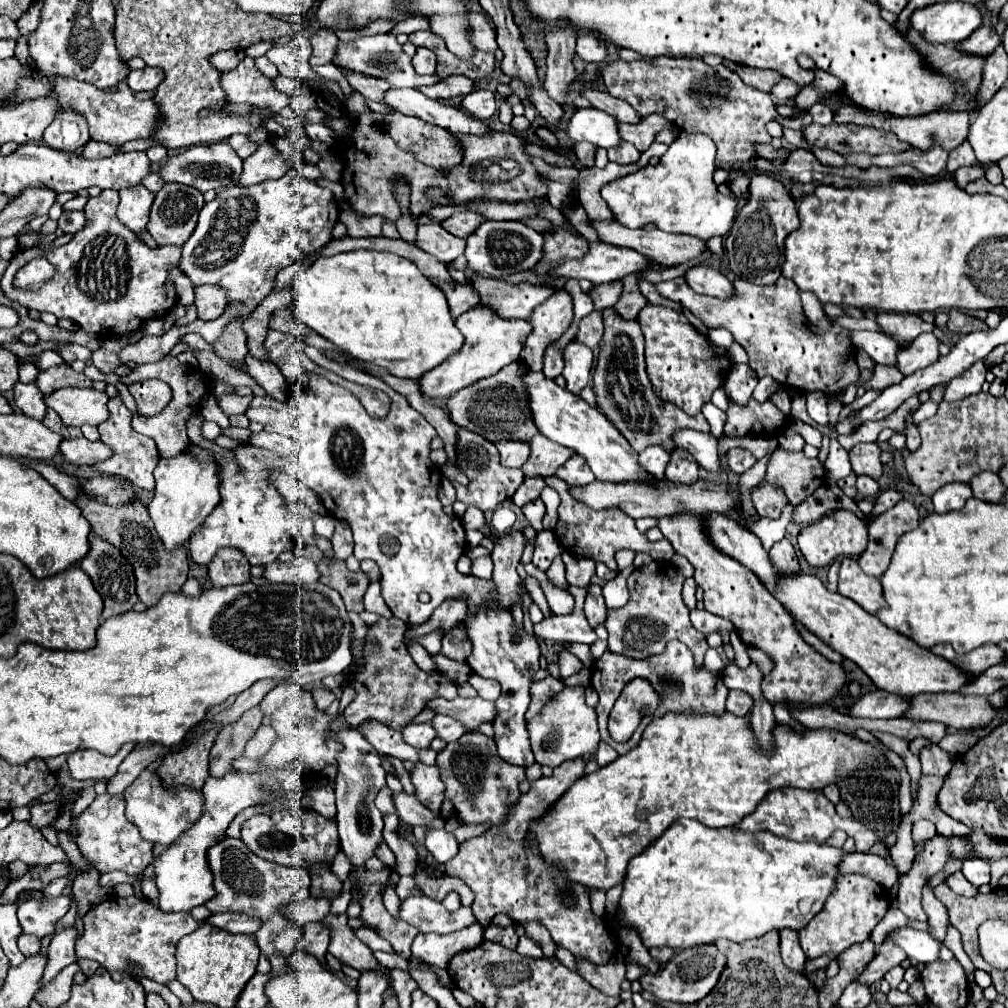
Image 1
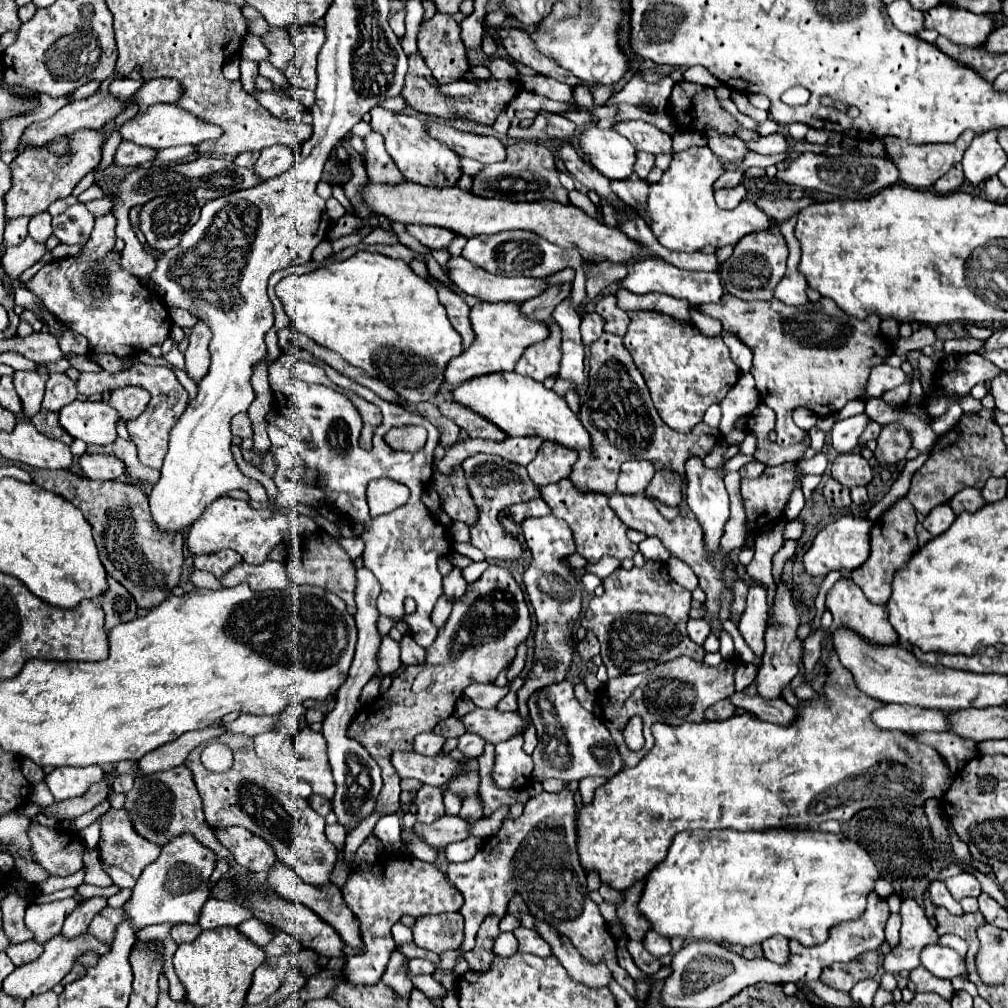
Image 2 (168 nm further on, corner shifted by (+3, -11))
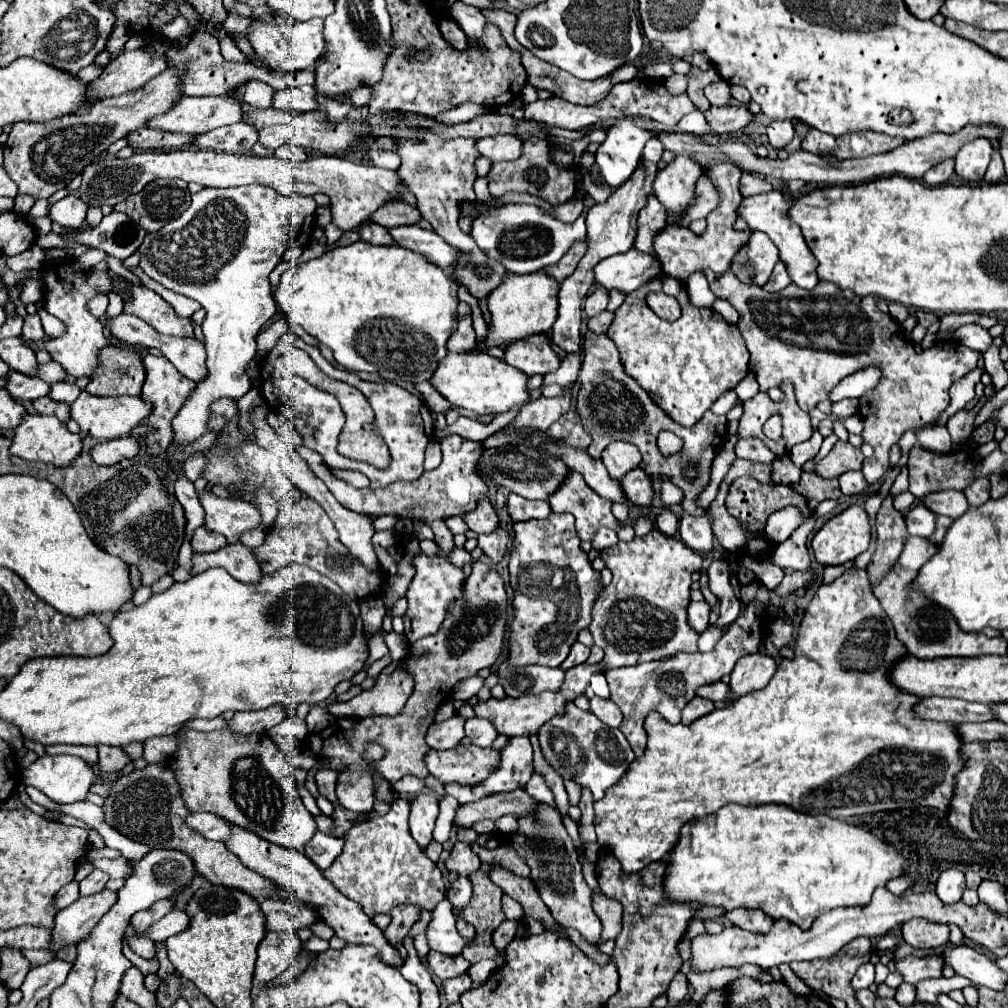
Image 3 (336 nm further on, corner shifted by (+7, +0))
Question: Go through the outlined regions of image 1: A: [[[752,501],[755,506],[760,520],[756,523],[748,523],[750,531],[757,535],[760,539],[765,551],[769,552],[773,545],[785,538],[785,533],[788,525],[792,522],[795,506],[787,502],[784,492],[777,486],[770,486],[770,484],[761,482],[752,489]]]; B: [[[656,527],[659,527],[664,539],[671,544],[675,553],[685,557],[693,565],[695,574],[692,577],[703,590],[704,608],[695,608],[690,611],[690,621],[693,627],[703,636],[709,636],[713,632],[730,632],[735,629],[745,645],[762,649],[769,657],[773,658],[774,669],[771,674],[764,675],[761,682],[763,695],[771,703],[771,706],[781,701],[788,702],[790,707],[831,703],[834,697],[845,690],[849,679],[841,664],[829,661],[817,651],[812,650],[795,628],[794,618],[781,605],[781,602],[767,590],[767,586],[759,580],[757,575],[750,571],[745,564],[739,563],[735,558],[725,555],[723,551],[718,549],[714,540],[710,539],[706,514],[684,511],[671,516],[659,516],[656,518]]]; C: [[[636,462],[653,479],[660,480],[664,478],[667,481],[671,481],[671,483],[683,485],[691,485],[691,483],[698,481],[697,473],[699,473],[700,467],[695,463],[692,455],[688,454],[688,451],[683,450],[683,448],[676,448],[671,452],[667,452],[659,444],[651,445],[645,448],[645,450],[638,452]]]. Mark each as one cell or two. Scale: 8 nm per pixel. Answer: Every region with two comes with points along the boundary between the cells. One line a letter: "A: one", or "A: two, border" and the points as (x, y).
A: two, border (788, 503), (781, 510), (778, 518), (761, 517)
B: two, border (704, 609), (726, 619), (734, 628)
C: two, border (670, 452), (663, 471), (664, 477)

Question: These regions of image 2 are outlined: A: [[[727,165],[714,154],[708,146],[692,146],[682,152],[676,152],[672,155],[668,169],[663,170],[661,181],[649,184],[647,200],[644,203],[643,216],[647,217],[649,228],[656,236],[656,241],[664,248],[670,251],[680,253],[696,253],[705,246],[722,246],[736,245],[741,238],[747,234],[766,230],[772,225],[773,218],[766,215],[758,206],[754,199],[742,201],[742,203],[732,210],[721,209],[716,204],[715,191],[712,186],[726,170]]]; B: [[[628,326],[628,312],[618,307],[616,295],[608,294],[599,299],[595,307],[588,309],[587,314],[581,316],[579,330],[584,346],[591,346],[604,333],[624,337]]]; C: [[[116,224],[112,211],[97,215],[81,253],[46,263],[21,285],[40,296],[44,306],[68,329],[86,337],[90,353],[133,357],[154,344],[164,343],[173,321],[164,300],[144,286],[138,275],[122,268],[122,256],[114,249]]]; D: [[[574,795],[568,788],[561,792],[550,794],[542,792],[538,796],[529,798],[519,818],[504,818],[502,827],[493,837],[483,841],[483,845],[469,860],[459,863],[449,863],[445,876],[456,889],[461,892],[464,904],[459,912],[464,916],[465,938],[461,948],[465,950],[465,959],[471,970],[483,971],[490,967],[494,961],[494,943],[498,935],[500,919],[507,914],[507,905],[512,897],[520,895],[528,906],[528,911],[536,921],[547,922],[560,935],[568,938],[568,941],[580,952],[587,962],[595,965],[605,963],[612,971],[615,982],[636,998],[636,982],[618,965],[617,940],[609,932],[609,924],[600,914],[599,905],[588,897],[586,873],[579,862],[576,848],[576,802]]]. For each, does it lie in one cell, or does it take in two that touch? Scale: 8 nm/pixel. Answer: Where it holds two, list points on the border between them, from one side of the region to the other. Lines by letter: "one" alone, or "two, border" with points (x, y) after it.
A: one
B: two, border (591, 308), (604, 321), (602, 329), (605, 332)
C: one
D: two, border (500, 918), (495, 914), (489, 914), (479, 925), (473, 946), (465, 951)

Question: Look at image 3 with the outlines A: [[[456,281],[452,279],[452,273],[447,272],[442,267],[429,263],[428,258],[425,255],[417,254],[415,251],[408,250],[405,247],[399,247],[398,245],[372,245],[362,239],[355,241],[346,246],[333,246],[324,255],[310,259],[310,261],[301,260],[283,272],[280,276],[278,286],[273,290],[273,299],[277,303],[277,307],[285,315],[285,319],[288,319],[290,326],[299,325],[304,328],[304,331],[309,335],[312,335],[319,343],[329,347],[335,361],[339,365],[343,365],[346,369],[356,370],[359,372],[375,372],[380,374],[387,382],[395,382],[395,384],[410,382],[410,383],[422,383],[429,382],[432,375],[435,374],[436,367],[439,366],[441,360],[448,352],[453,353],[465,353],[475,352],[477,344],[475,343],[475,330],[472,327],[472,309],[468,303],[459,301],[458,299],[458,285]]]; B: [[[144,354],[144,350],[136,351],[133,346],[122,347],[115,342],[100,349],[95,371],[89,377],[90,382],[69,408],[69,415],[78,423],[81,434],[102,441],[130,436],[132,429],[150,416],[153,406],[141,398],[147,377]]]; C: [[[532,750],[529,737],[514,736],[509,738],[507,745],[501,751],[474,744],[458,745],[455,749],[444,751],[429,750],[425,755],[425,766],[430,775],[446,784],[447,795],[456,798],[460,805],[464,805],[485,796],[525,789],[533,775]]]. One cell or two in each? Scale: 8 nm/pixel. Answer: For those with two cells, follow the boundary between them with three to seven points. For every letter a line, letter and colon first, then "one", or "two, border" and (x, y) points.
A: two, border (461, 302), (456, 308), (456, 324), (446, 341), (446, 347), (449, 351)
B: two, border (84, 391), (86, 390), (91, 394), (100, 396), (121, 394), (140, 396)
C: two, border (500, 751), (499, 764), (481, 782), (472, 785), (458, 782), (446, 784)

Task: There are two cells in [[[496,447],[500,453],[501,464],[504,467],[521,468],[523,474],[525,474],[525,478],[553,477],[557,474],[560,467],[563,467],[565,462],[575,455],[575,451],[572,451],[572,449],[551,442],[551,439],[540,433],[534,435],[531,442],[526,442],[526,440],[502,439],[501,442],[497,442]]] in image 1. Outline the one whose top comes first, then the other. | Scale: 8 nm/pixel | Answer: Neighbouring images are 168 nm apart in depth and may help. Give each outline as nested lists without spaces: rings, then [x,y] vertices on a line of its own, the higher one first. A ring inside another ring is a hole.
[[[540,433],[533,436],[530,442],[531,455],[521,470],[526,477],[553,477],[563,467],[575,451],[563,445],[551,442],[551,439]]]
[[[502,439],[497,442],[496,447],[504,467],[520,468],[531,455],[530,442],[526,440]]]

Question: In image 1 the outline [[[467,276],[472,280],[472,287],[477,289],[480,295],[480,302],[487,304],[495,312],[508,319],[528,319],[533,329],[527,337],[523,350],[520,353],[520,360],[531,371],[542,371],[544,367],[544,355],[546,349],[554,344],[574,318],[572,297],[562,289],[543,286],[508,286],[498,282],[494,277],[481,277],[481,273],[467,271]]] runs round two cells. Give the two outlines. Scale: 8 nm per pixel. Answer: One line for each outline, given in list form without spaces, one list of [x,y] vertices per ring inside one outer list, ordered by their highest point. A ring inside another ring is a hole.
[[[467,271],[472,287],[477,289],[480,302],[487,304],[495,312],[508,319],[528,319],[535,307],[555,294],[555,287],[508,286],[494,277],[481,277],[481,273]]]
[[[556,289],[555,294],[535,307],[529,317],[533,329],[527,337],[520,360],[531,371],[542,371],[546,349],[554,344],[571,325],[573,303],[570,294],[562,289]]]

